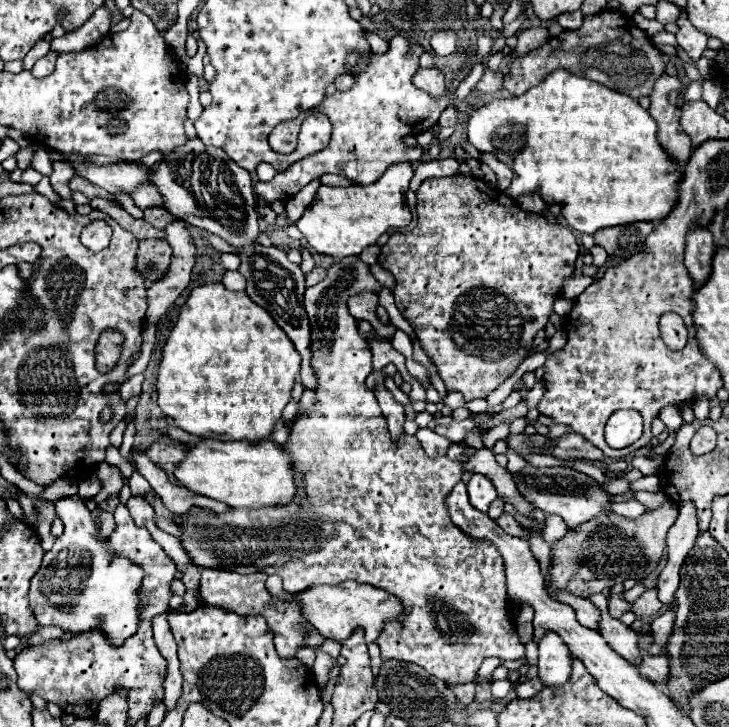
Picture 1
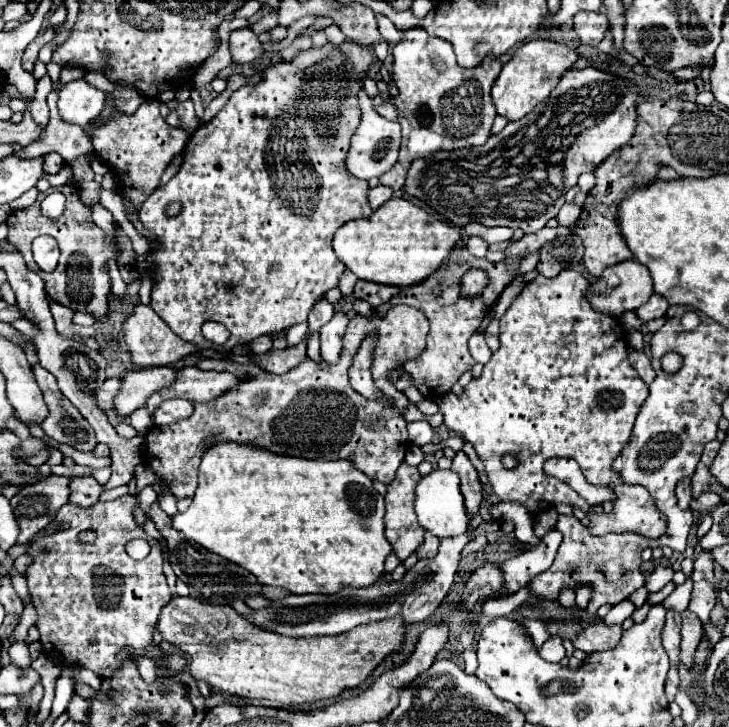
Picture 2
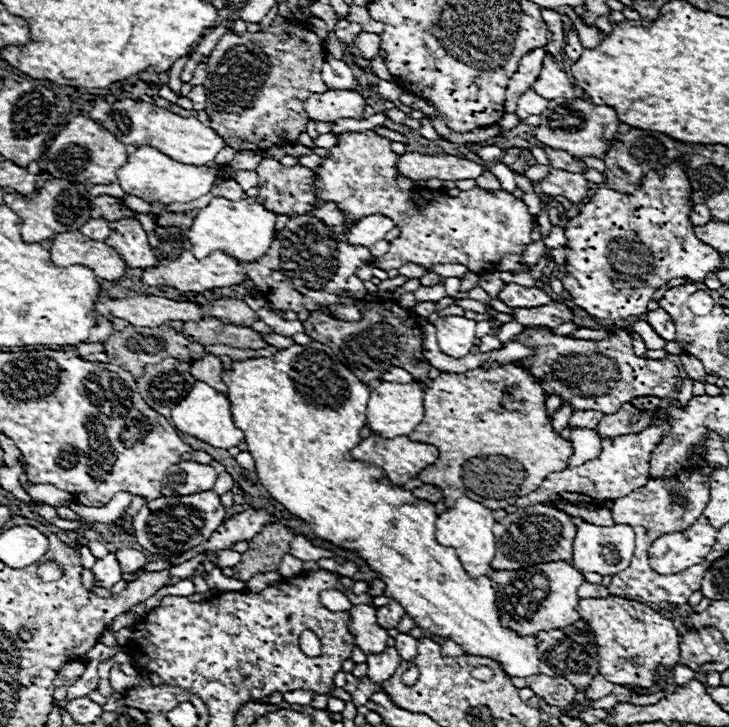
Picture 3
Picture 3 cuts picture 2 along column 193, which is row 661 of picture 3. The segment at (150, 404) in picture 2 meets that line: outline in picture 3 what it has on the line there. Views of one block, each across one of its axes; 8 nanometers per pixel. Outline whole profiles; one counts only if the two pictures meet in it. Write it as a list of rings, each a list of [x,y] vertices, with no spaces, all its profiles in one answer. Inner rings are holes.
[[[386,648],[382,654],[370,654],[368,656],[368,678],[376,684],[382,684],[384,680],[388,680],[396,668],[400,666],[402,658],[396,652],[396,648]]]

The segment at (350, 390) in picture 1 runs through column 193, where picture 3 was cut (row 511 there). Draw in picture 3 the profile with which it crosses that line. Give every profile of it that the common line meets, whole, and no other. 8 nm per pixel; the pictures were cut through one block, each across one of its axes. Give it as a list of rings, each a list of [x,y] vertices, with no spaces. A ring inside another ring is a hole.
[[[534,504],[528,508],[518,508],[500,522],[494,524],[496,536],[496,556],[492,560],[494,570],[520,570],[526,566],[542,562],[570,562],[572,564],[572,542],[576,536],[576,526],[570,516],[562,510],[556,510],[550,504]]]

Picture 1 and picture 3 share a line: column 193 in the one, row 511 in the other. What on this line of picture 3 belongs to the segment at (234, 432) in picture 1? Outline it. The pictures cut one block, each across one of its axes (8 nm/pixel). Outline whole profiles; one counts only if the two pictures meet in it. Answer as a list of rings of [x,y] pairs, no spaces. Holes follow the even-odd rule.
[[[310,342],[306,346],[300,346],[300,344],[294,344],[282,352],[276,352],[274,356],[270,358],[248,358],[248,360],[234,360],[232,362],[232,368],[230,370],[224,370],[224,382],[228,386],[228,398],[230,398],[230,406],[232,406],[232,414],[234,414],[234,422],[236,426],[246,432],[246,444],[248,444],[248,452],[252,454],[254,458],[254,464],[256,464],[256,474],[262,482],[262,486],[272,494],[272,498],[276,498],[288,512],[292,512],[294,516],[298,516],[300,520],[308,522],[308,524],[314,524],[312,526],[312,532],[326,540],[326,542],[332,542],[336,546],[342,546],[342,548],[348,548],[348,550],[354,550],[360,558],[364,558],[368,562],[368,566],[378,572],[386,584],[386,596],[394,598],[404,610],[406,614],[410,614],[416,622],[418,628],[422,630],[430,630],[438,636],[450,636],[454,638],[468,654],[474,654],[474,656],[490,656],[494,660],[498,660],[504,668],[504,672],[508,676],[518,676],[518,678],[526,678],[526,676],[532,676],[532,674],[538,674],[538,666],[540,666],[540,656],[536,652],[536,640],[532,636],[518,636],[514,634],[512,630],[506,630],[500,626],[500,620],[498,620],[498,610],[494,606],[494,600],[496,600],[496,582],[492,582],[488,576],[480,576],[476,580],[468,578],[466,570],[462,568],[454,548],[450,546],[442,546],[436,542],[434,538],[434,522],[436,522],[436,512],[434,512],[434,506],[430,502],[424,502],[424,500],[418,500],[412,492],[408,490],[402,490],[398,486],[392,486],[384,480],[378,480],[378,472],[374,466],[370,464],[364,464],[364,462],[354,462],[354,460],[346,460],[344,454],[348,450],[352,450],[354,446],[358,446],[360,442],[360,430],[364,428],[366,424],[366,406],[368,406],[368,398],[370,398],[370,386],[362,384],[342,362],[334,360],[330,354],[328,354],[328,346],[324,344],[318,344],[318,342]]]

